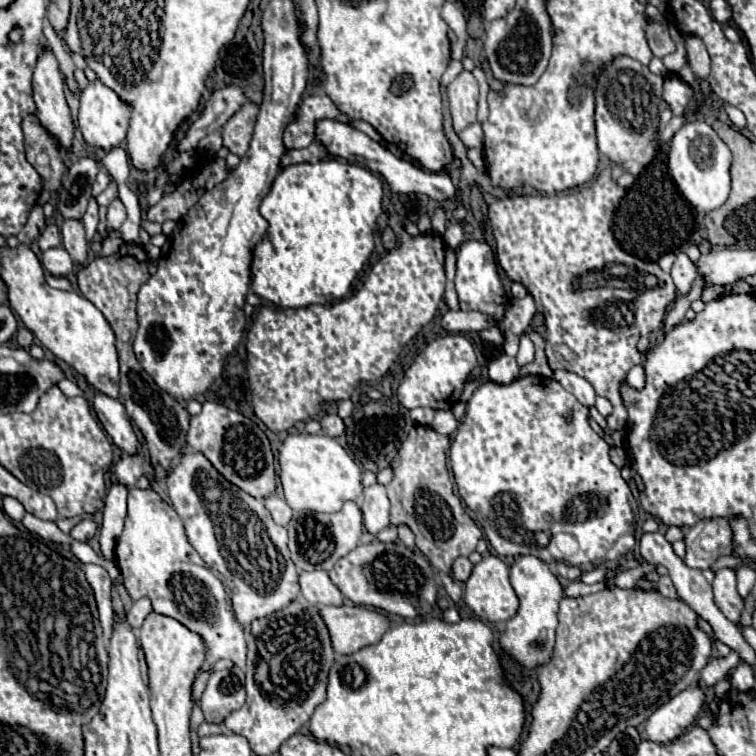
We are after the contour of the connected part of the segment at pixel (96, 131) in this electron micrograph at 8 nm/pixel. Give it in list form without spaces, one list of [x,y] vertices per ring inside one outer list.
[[[100,80],[90,82],[88,88],[80,94],[80,112],[78,112],[78,126],[82,132],[82,138],[88,146],[94,150],[110,152],[112,148],[120,146],[124,142],[126,130],[128,130],[128,116],[130,106],[124,104],[110,88],[106,88]]]

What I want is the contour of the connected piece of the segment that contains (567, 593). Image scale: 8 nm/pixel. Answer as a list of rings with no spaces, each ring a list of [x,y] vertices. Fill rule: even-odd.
[[[574,580],[574,582],[568,582],[568,584],[564,586],[564,598],[580,598],[580,596],[588,596],[588,594],[600,592],[600,590],[604,590],[604,588],[606,588],[604,582],[598,582],[598,584],[592,584],[592,586],[586,586],[584,582]]]

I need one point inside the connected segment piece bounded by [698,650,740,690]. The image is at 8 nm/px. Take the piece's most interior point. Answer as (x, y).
(717, 668)

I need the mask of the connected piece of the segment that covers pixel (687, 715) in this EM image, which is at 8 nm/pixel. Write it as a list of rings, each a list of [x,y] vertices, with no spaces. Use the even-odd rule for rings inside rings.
[[[694,686],[662,704],[646,720],[646,738],[656,744],[670,744],[674,738],[680,738],[694,724],[704,698],[704,690]]]

